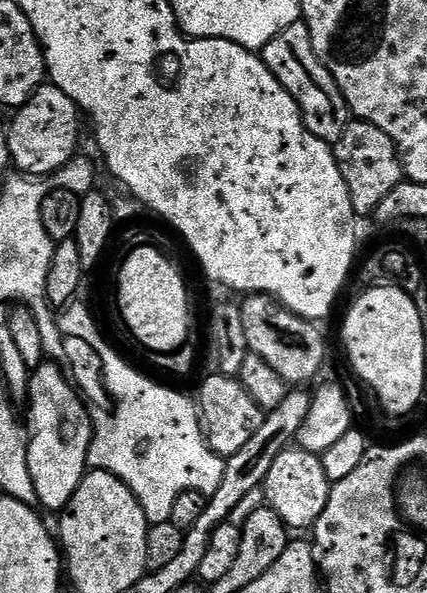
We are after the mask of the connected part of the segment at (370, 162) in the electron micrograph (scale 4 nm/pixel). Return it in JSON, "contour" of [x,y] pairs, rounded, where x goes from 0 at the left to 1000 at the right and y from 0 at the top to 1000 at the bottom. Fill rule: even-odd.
{"contour":[[[827,201],[813,221],[803,221],[803,234],[785,239],[785,256],[789,280],[817,317],[829,361],[845,369],[874,363],[890,339],[944,304],[939,266],[930,263],[925,241],[916,241],[916,228],[897,228],[897,221],[869,207]]]}

